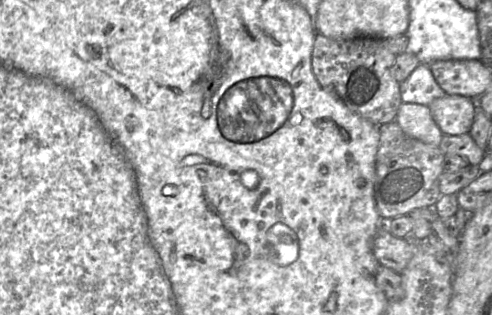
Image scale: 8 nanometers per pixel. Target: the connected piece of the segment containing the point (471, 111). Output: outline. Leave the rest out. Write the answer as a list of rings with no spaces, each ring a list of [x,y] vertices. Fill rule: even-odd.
[[[446,94],[434,99],[428,107],[443,135],[460,135],[470,132],[476,113],[476,100]]]

